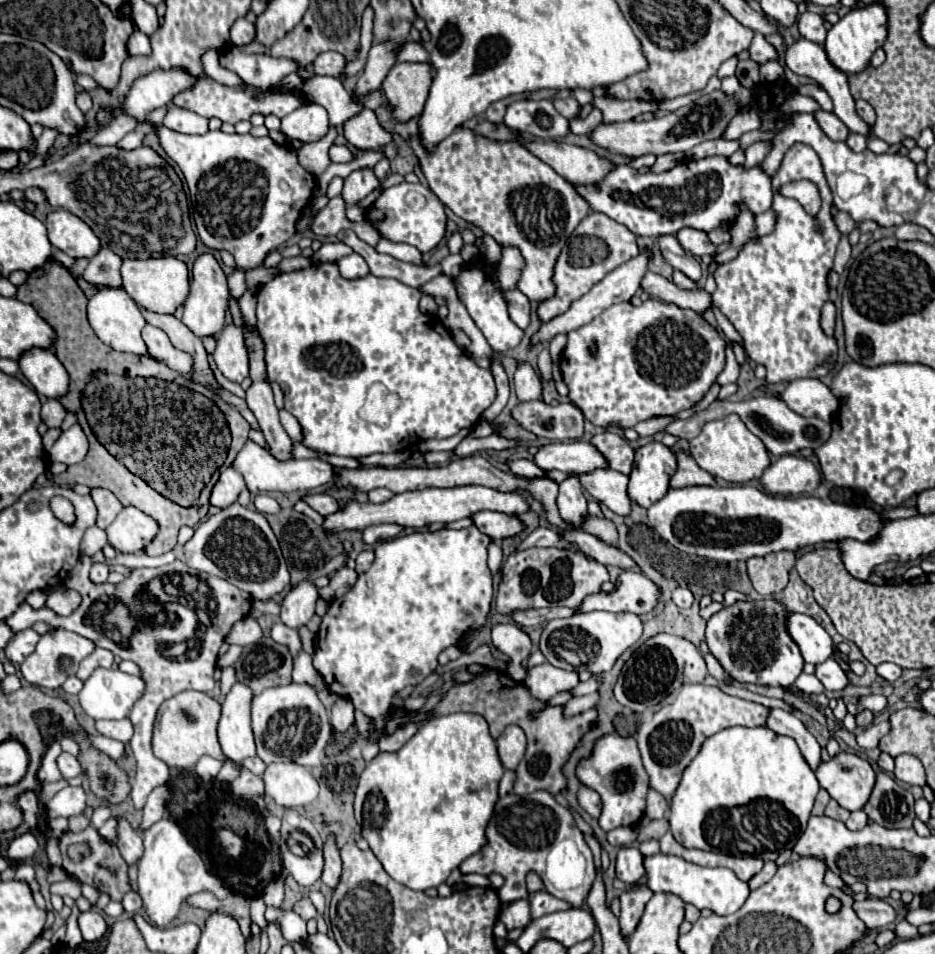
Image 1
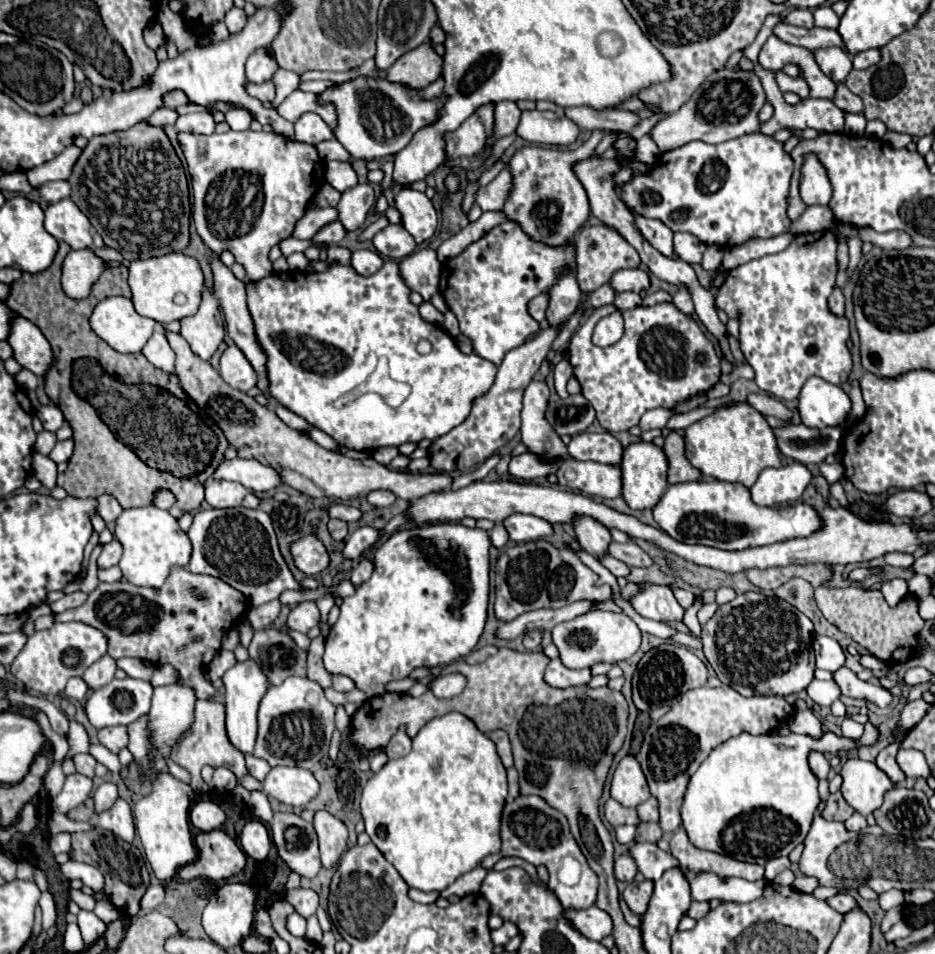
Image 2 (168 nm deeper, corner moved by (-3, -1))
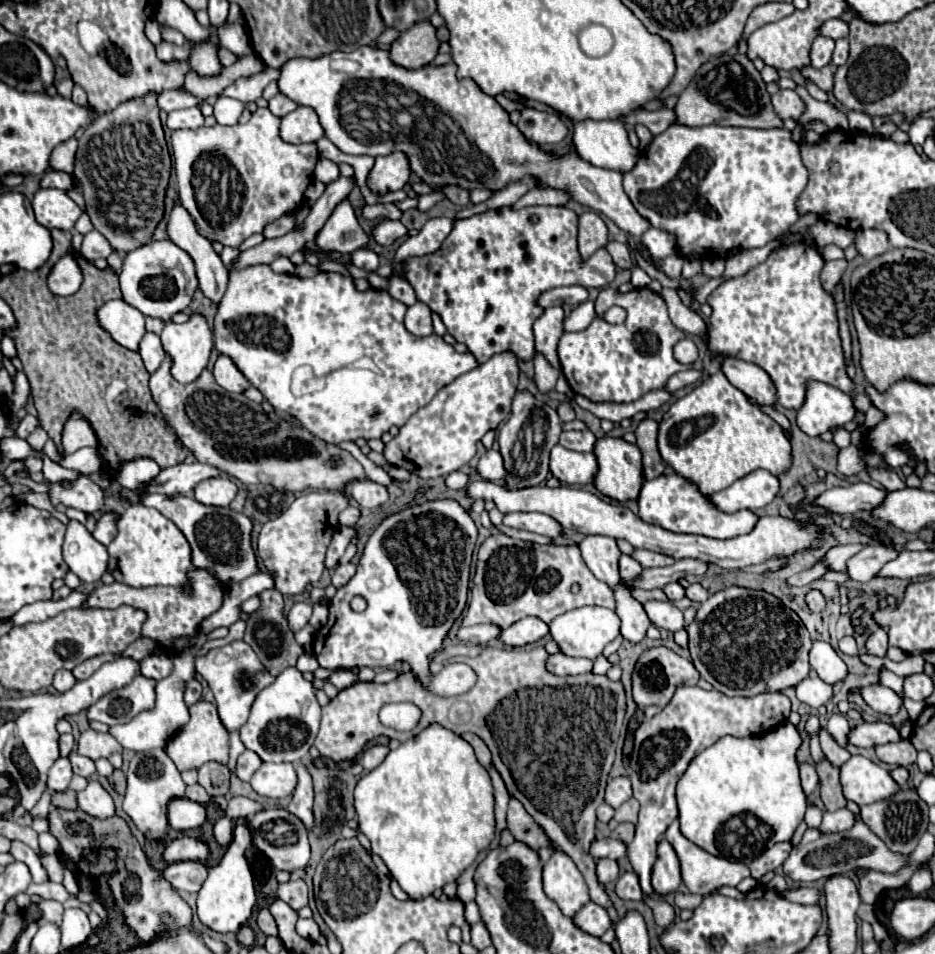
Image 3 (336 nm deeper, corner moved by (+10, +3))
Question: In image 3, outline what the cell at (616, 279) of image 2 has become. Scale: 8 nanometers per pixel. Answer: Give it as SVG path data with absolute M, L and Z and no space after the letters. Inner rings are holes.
M566 206L490 210L458 220L436 252L404 260L404 272L418 300L440 314L448 334L466 344L480 364L506 350L530 360L536 354L532 324L542 314L536 306L540 292L572 285L608 288L616 276L604 248L588 262L580 262L577 236L578 215ZM534 214L538 222L530 222Z

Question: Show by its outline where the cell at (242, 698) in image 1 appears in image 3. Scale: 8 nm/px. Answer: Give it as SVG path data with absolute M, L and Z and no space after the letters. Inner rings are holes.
M242 640L226 644L216 650L210 650L206 656L196 658L196 672L202 674L202 678L208 682L208 686L216 698L220 720L228 732L238 732L246 724L248 714L250 714L250 706L252 706L256 694L264 686L272 684L272 680L274 680L266 672L266 668L260 664L254 650Z

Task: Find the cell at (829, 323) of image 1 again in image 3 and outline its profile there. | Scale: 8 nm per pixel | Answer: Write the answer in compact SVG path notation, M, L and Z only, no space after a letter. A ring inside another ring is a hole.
M836 260L836 262L826 262L824 264L820 280L822 280L822 288L828 294L832 294L834 286L840 282L840 276L842 276L844 270L846 270L846 260Z

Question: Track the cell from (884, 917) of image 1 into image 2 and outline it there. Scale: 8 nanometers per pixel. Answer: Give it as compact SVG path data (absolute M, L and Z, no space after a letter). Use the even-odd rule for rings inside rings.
M839 892L839 894L835 894L835 896L831 896L831 898L827 898L825 900L833 910L837 910L837 912L849 912L851 908L855 908L857 906L857 902L849 896L849 894L845 894L845 892Z

